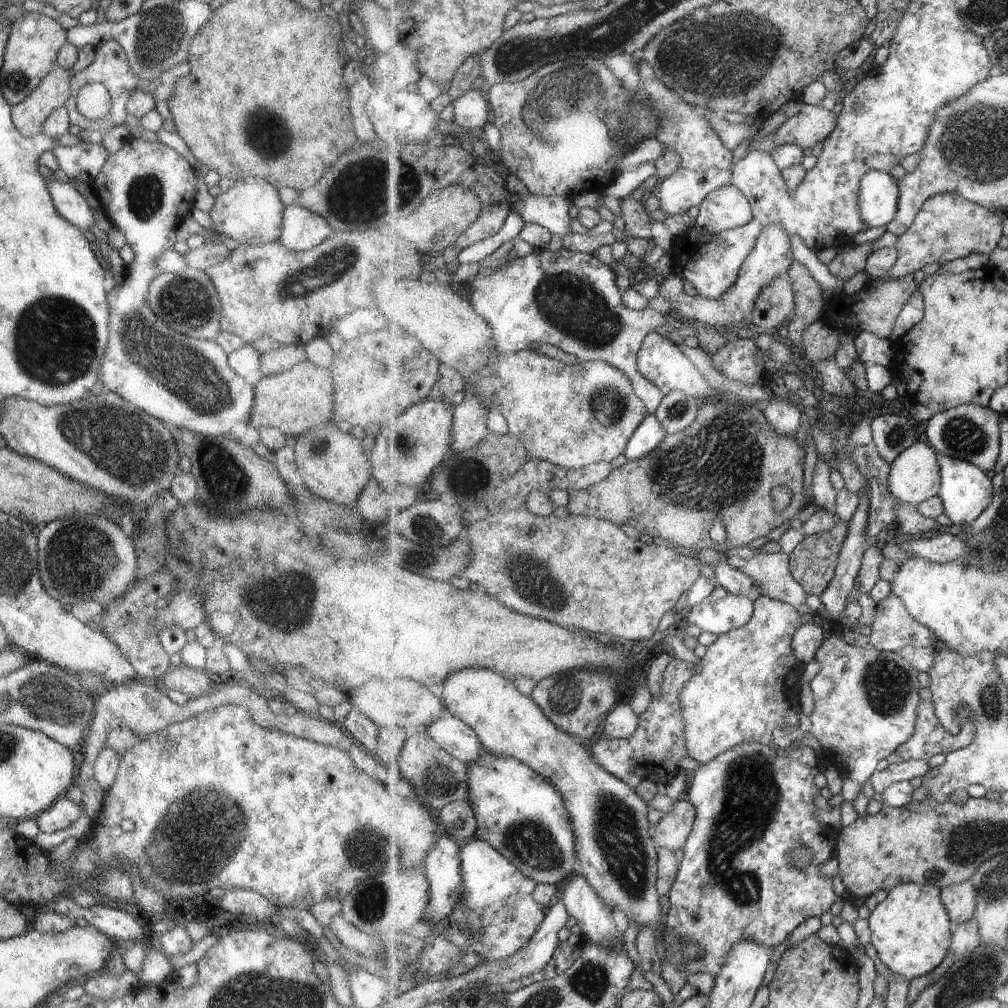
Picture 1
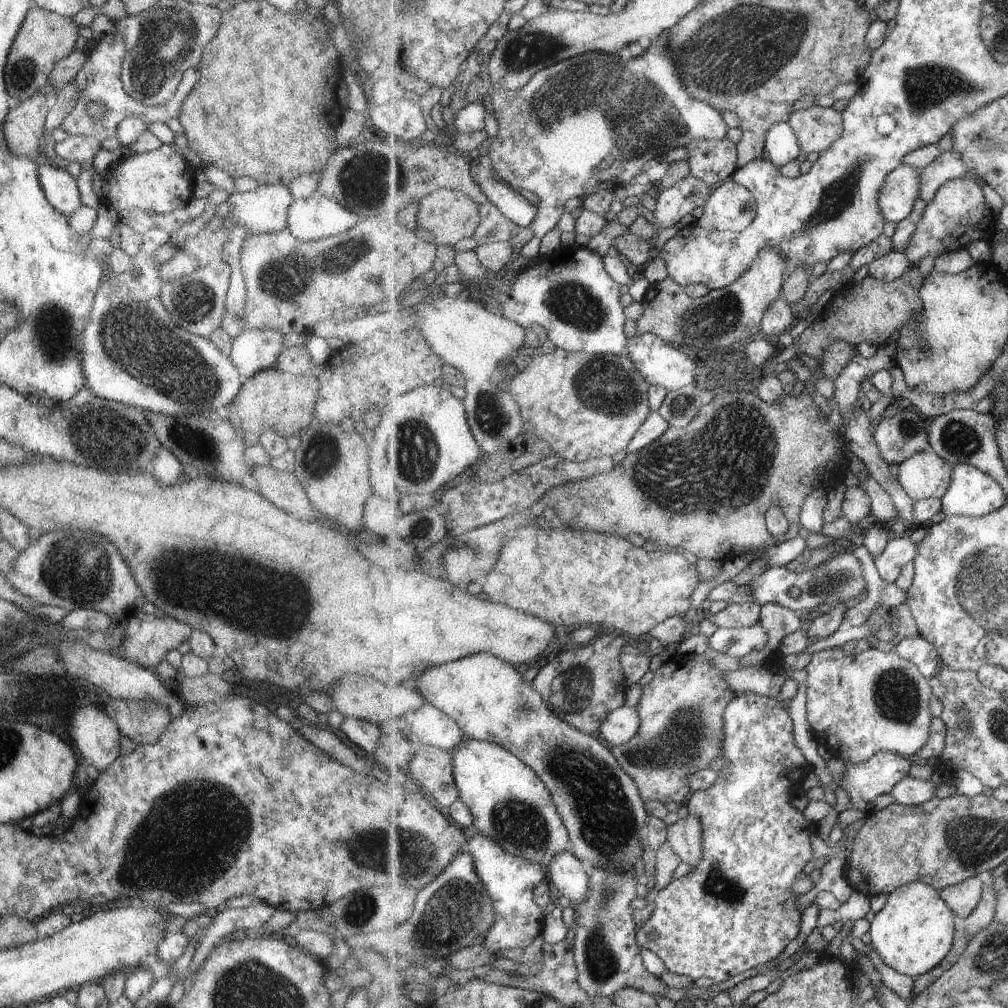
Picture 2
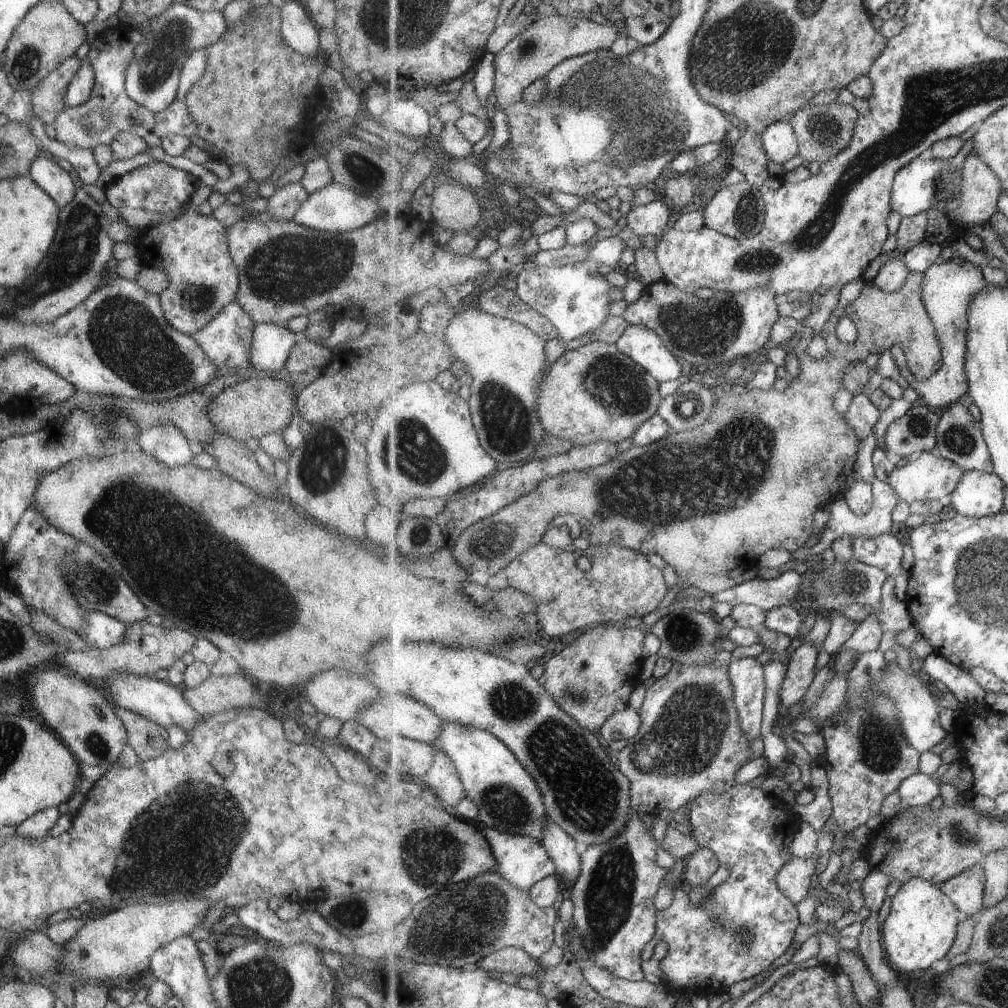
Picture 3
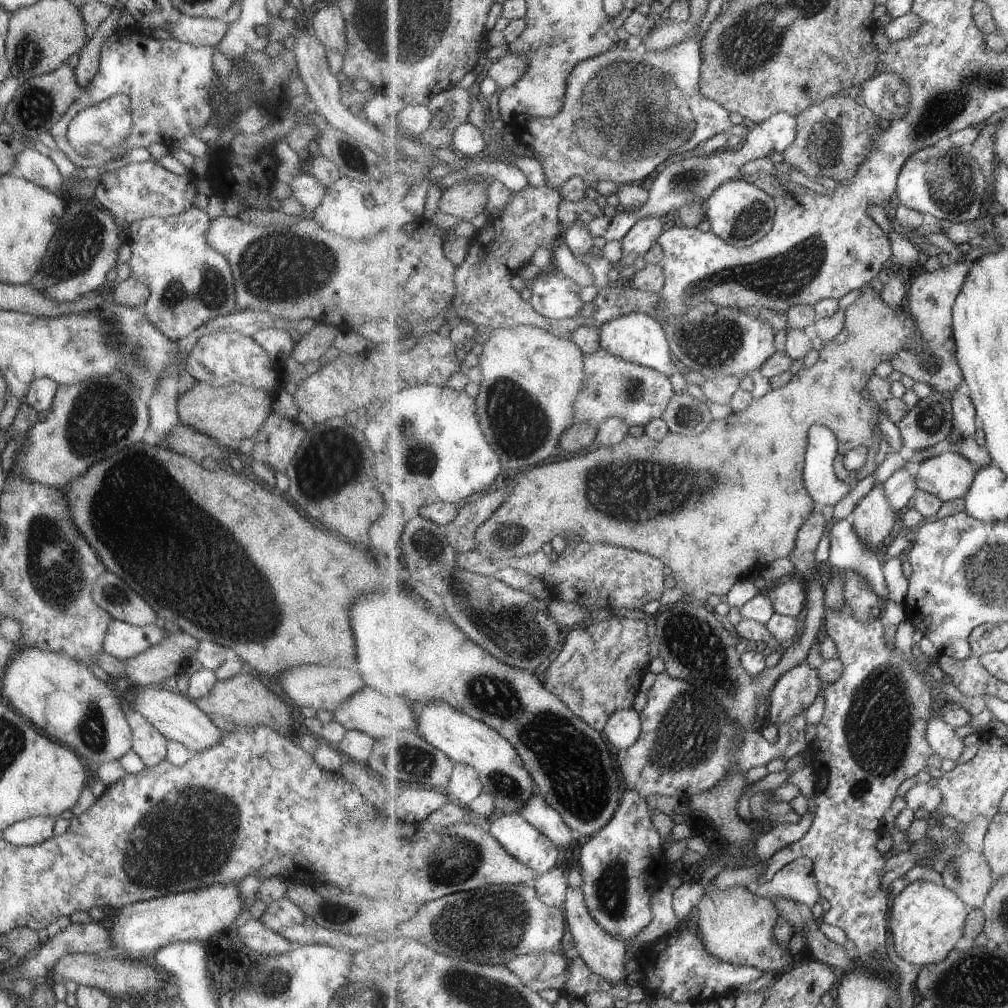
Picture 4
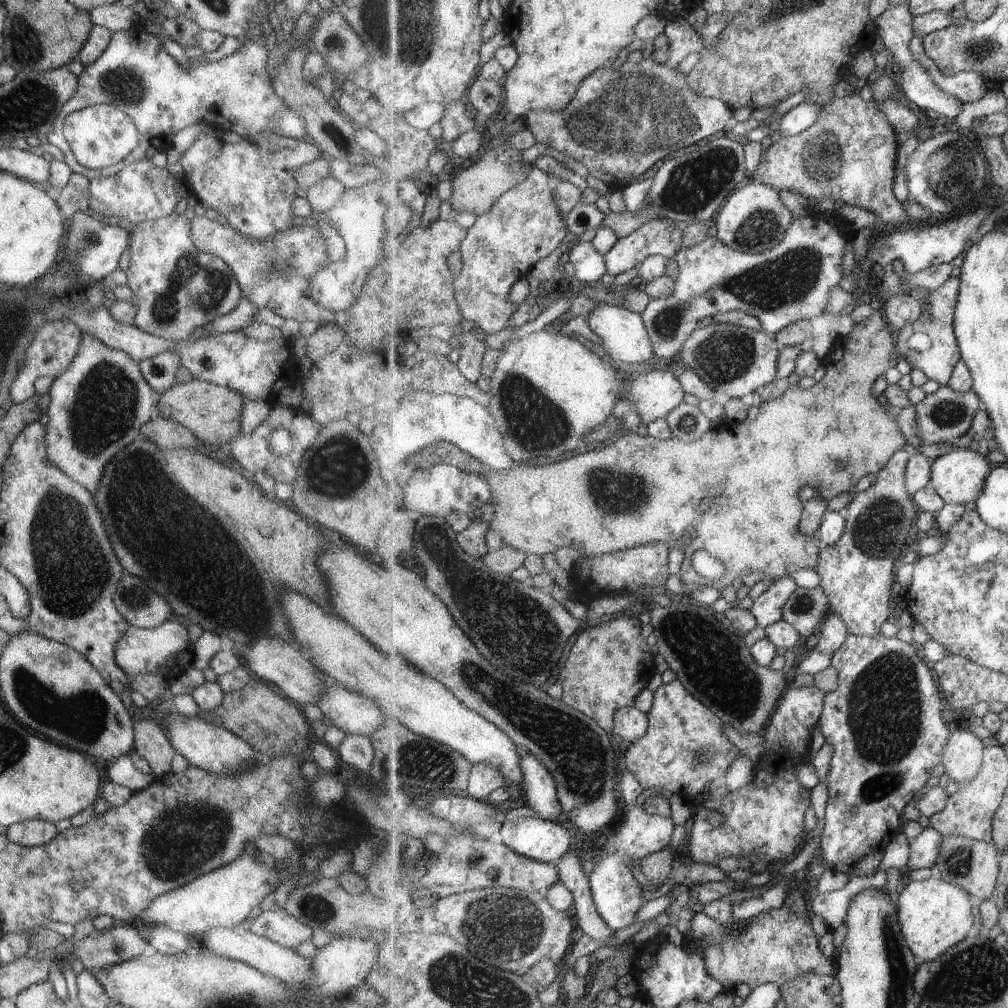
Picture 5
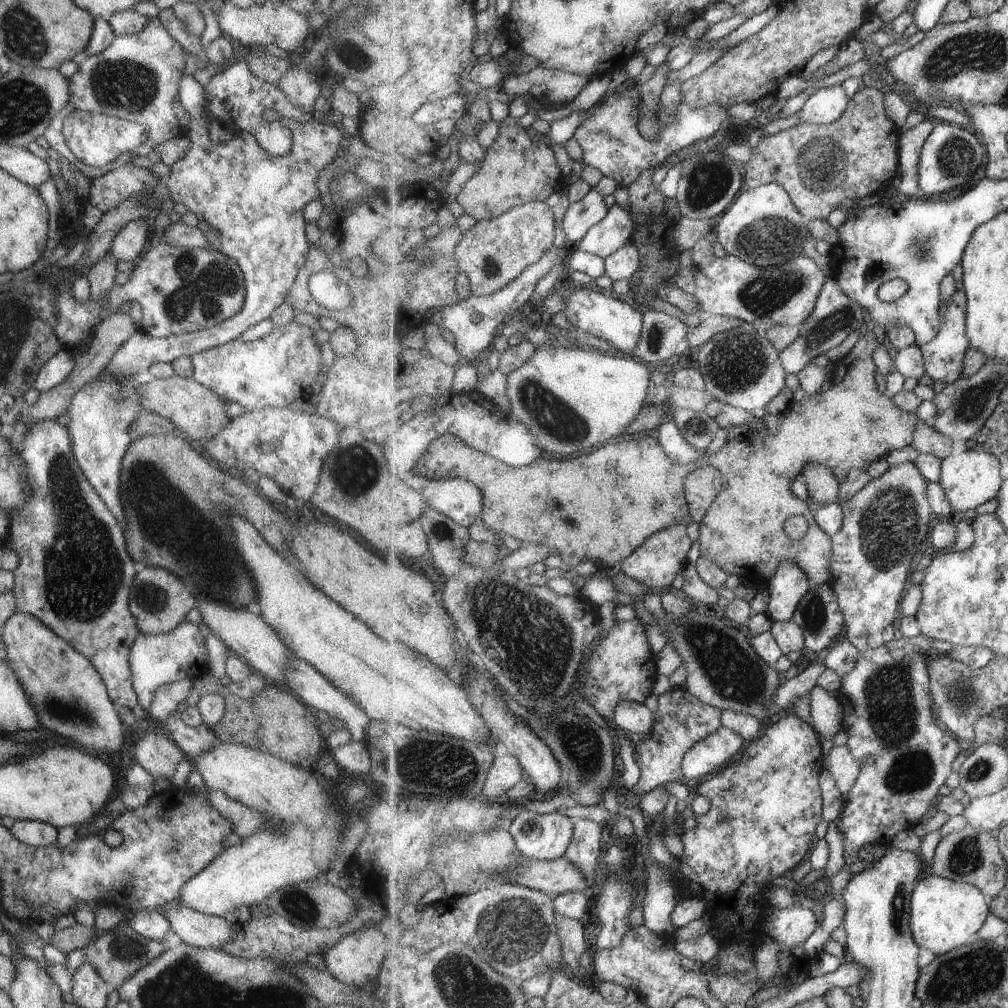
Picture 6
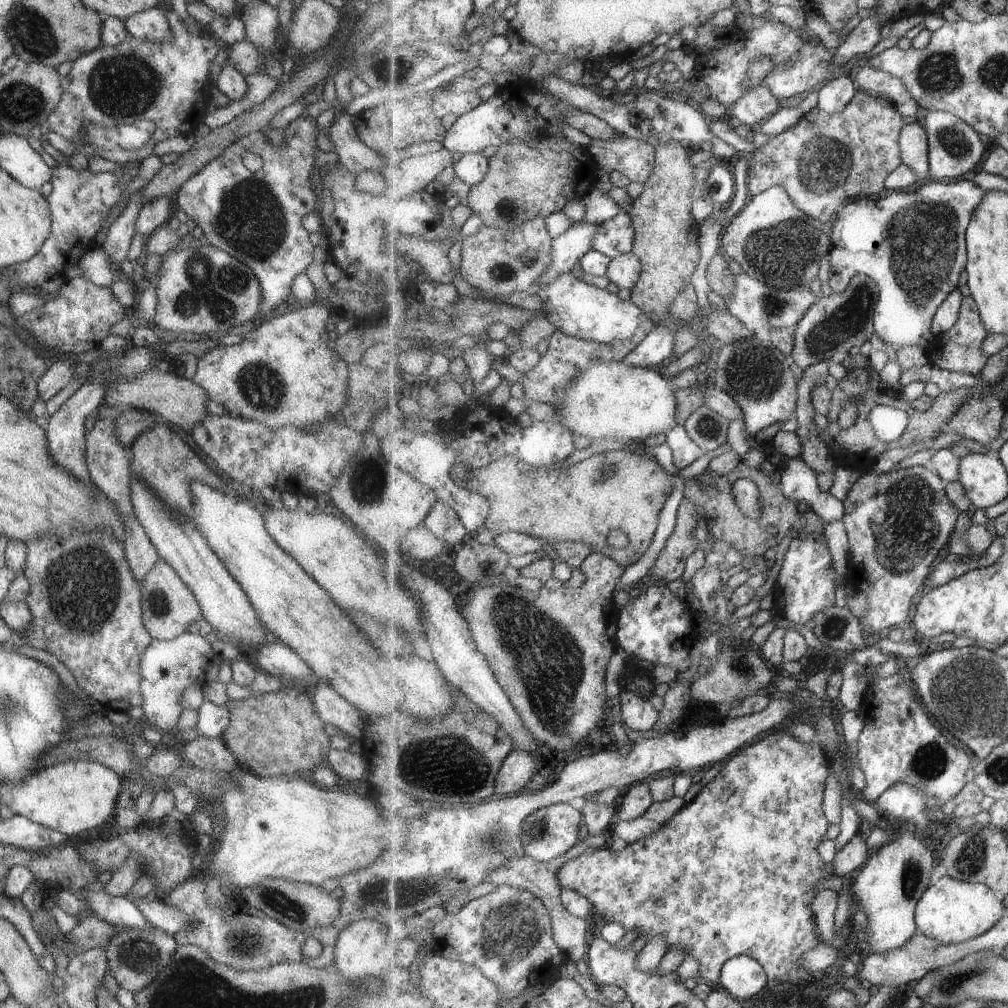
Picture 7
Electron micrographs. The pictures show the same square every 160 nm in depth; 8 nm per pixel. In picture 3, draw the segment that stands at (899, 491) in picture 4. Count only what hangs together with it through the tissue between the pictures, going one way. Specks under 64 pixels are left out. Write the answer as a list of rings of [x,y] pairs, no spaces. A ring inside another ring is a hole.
[[[874,477],[870,485],[873,490],[873,508],[868,515],[856,515],[845,500],[833,501],[831,516],[827,522],[828,529],[819,541],[819,548],[822,543],[825,550],[827,543],[834,542],[841,534],[857,538],[890,532],[894,527],[894,510],[901,498],[887,481]]]

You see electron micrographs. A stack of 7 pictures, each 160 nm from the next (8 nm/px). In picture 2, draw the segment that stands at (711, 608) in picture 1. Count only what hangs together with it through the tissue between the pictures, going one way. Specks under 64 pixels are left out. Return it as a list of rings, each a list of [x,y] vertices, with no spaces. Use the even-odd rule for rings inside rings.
[[[758,602],[731,603],[709,620],[717,627],[743,628],[752,627],[760,622],[762,604]]]

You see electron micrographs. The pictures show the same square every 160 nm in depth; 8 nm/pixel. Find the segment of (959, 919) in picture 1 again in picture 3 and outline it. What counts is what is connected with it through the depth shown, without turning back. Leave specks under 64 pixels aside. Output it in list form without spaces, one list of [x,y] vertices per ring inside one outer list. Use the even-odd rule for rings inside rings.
[[[982,864],[968,868],[967,871],[939,885],[960,908],[963,916],[977,917],[985,907],[986,876]]]

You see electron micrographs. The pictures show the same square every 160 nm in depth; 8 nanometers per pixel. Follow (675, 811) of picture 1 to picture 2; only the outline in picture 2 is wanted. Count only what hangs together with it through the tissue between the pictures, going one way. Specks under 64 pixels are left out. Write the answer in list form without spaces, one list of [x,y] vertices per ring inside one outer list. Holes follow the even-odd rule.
[[[688,814],[667,828],[674,851],[694,869],[704,859],[704,828],[699,817]]]

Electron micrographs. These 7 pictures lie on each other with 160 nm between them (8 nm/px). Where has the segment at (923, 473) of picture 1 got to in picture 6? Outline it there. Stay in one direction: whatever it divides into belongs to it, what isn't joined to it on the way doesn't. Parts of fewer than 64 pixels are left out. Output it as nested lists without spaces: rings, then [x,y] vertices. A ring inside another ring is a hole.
[[[976,448],[965,450],[957,456],[949,456],[941,462],[941,480],[939,483],[951,502],[955,513],[958,515],[967,510],[975,510],[983,506],[985,502],[997,498],[1001,486],[1003,486],[1003,476],[1001,476],[1001,462],[997,456],[992,453],[985,453],[983,450]]]

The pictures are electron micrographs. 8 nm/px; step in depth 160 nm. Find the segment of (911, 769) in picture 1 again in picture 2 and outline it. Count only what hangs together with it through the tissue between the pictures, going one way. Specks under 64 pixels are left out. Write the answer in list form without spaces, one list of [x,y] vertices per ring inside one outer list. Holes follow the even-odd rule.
[[[879,751],[868,761],[859,764],[845,763],[845,772],[839,786],[850,798],[850,808],[861,810],[864,814],[871,812],[875,798],[881,794],[889,793],[892,788],[909,776],[909,770],[913,763],[905,755],[893,751]]]

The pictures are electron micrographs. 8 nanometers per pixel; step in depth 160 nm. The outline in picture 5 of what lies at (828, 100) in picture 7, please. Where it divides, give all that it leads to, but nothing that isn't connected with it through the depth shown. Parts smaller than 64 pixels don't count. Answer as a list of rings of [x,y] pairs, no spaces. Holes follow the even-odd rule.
[[[804,101],[785,114],[779,124],[781,138],[802,134],[820,120],[822,106],[817,102]]]

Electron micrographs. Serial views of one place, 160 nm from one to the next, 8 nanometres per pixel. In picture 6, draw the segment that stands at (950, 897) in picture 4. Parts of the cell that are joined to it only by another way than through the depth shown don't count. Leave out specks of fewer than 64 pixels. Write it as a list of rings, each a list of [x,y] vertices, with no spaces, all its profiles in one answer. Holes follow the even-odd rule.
[[[927,874],[917,882],[913,892],[910,926],[917,944],[939,956],[970,944],[990,915],[990,900],[979,888]]]

